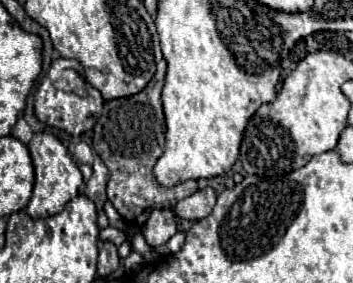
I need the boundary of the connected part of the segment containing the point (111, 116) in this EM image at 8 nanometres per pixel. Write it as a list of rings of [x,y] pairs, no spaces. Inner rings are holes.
[[[160,69],[138,95],[106,101],[102,117],[94,125],[94,149],[110,171],[108,199],[114,209],[136,227],[142,227],[152,209],[172,209],[180,199],[198,191],[196,181],[184,181],[166,189],[158,185],[152,175],[152,167],[164,149],[164,113],[160,101],[160,91],[164,87],[162,75],[164,71]]]

